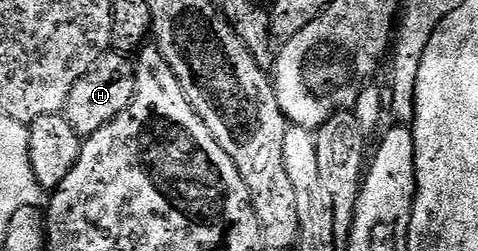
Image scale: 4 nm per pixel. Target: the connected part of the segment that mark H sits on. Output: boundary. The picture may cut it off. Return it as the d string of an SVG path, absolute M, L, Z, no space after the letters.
M119 52L103 54L96 66L86 72L70 90L70 96L63 108L63 115L76 134L87 136L98 132L110 120L114 120L134 100L136 95L136 68L131 57Z

